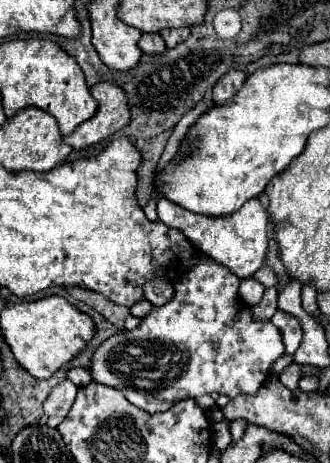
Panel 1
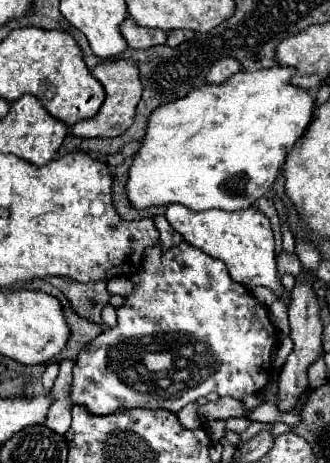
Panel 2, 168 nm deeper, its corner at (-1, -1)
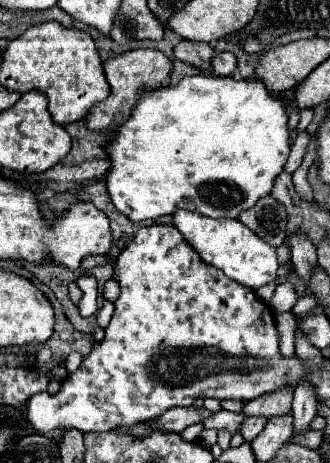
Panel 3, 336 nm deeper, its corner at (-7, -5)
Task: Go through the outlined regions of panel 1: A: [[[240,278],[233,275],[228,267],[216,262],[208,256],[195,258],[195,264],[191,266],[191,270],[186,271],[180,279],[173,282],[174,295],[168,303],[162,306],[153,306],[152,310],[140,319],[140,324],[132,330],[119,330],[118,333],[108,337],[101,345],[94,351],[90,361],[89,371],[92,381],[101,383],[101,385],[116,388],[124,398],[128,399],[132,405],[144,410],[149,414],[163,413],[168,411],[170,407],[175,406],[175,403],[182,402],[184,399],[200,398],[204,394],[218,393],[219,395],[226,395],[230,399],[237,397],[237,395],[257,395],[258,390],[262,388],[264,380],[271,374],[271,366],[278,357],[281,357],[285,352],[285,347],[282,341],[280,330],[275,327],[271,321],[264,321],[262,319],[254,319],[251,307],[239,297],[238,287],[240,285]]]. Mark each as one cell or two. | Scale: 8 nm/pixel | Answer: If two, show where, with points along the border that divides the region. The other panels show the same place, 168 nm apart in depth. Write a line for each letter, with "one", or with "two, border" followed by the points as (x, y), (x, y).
A: one

